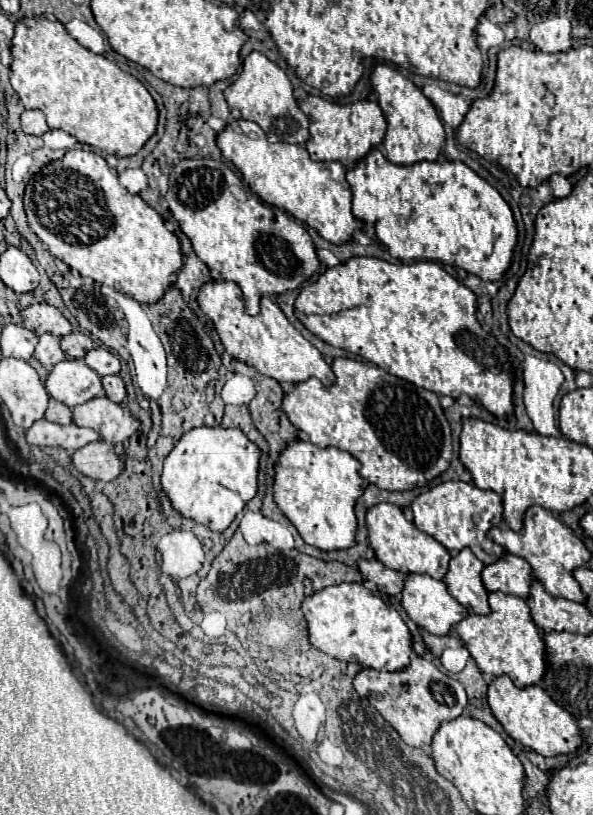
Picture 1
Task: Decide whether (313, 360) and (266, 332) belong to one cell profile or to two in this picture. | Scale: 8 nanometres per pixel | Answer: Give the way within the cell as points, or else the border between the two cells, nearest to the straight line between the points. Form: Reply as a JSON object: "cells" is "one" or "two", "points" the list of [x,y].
{"cells":"one","points":[[290,360],[276,364]]}

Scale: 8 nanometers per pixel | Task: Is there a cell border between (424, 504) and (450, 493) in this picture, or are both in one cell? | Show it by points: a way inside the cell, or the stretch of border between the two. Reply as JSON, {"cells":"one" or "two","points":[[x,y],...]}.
{"cells":"one","points":[[421,501],[437,493]]}

